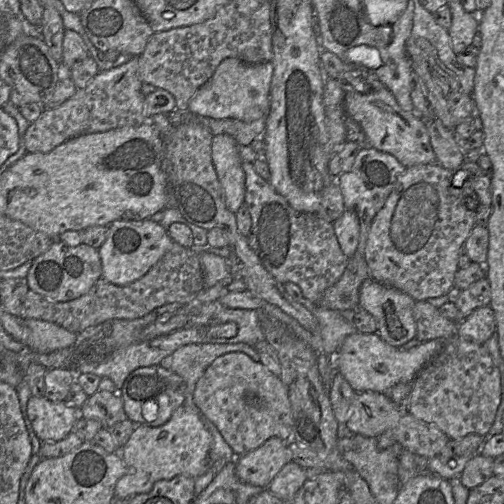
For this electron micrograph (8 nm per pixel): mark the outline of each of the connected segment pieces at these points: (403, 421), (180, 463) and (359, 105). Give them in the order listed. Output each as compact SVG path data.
M366 391L357 392L352 400L348 420L345 423L354 434L378 438L387 430L392 430L396 441L402 447L421 458L431 458L438 455L450 438L435 425L420 420L402 410L384 393Z
M187 406L177 408L170 419L159 427L136 424L128 441L120 448L125 473L117 481L114 497L131 498L149 492L160 480L177 475L196 478L208 470L212 436L200 415Z
M386 86L369 92L346 91L344 110L346 116L352 117L361 126L368 145L366 147L393 155L405 167L436 163L427 122L415 112L404 111Z

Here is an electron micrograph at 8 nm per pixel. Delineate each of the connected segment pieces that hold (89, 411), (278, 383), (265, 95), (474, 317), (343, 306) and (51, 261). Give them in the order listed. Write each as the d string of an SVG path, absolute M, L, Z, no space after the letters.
M116 389L113 393L97 390L79 408L80 417L97 419L104 425L104 428L110 429L128 419L124 410L121 391Z
M230 352L215 359L198 380L195 405L221 433L237 456L242 456L271 437L293 439L293 418L287 387L280 376L243 352Z
M234 57L225 58L210 79L192 97L187 110L204 117L236 118L243 121L267 117L273 72L272 61L247 63Z
M491 306L475 309L458 324L457 335L465 340L484 344L496 331L496 320Z
M356 250L342 276L324 291L317 303L331 310L356 310L359 307L360 287L370 277L364 251Z
M56 239L47 251L33 260L26 279L30 290L51 301L65 302L86 294L101 277L102 263L98 249L85 243L70 246Z

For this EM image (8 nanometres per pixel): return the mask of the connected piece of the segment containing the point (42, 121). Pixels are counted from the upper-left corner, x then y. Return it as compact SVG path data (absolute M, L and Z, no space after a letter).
M138 56L109 70L99 71L84 88L60 106L45 109L25 132L27 152L47 153L63 142L84 134L105 132L124 126L139 126L146 121L143 114L145 95L138 77Z

